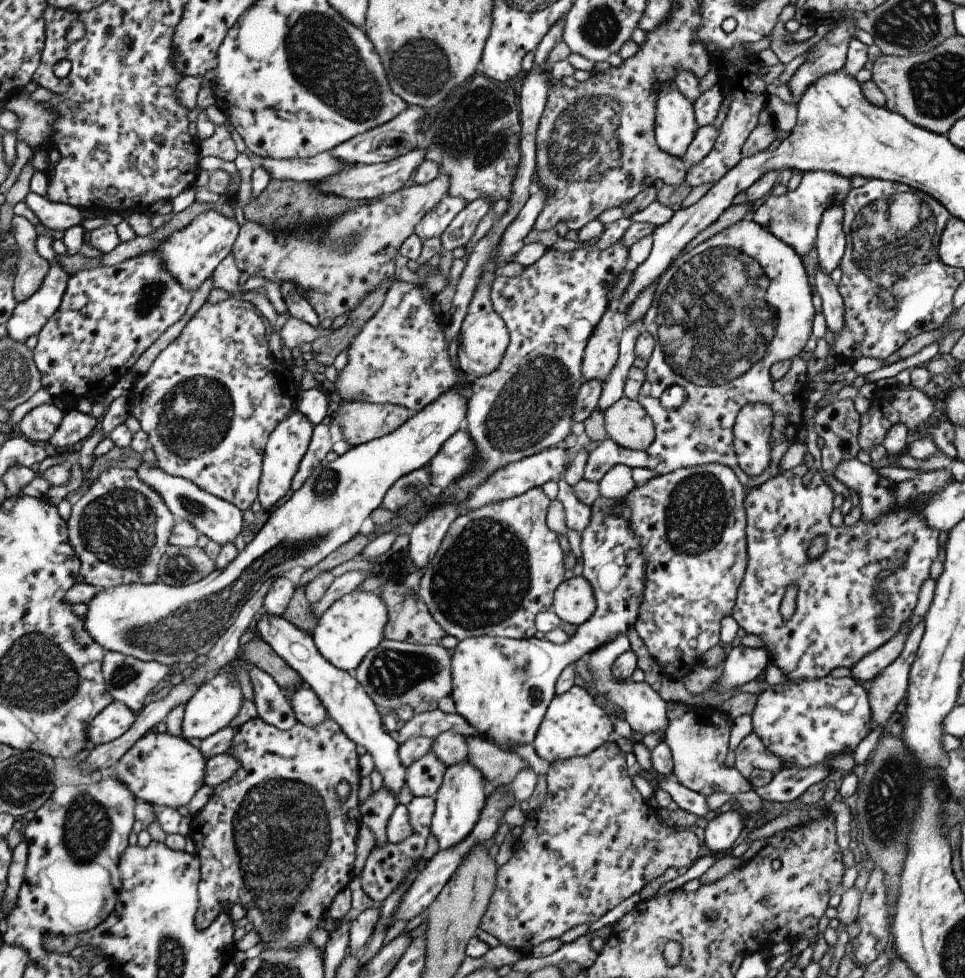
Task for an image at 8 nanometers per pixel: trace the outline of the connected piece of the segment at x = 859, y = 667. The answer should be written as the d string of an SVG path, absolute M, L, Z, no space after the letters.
M909 620L896 635L879 649L861 658L851 668L852 678L859 682L874 680L887 666L890 666L901 655L904 648L908 632L910 632L907 630L908 623Z

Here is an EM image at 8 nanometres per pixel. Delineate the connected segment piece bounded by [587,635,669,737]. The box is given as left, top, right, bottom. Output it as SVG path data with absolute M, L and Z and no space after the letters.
M618 635L618 638L604 644L604 646L601 646L590 654L590 661L587 666L594 678L596 688L598 689L597 692L604 694L610 703L621 708L622 716L625 717L634 732L640 732L644 737L652 733L662 733L663 731L665 734L665 730L669 725L668 703L660 698L657 689L651 687L645 680L635 683L632 680L618 681L613 677L611 668L613 667L614 660L622 653L630 650L631 644L629 643L629 638L626 635Z

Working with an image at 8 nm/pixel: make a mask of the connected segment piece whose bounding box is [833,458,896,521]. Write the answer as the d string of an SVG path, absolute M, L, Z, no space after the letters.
M857 458L843 460L838 463L834 469L833 476L840 480L844 486L855 490L859 494L861 506L861 518L865 521L874 520L880 515L886 514L895 505L895 482L885 480L876 473L876 470L865 463L862 463Z

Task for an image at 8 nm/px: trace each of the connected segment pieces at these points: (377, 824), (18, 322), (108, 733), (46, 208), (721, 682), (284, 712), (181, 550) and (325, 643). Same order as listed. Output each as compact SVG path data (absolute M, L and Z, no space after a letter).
M384 784L382 788L374 791L364 803L360 803L360 810L364 814L362 822L367 824L374 832L374 836L376 836L375 846L388 841L386 823L397 803L395 794Z
M50 233L37 234L37 253L44 258L46 262L49 262L47 275L44 277L40 288L30 298L27 298L24 302L18 303L15 306L12 316L10 316L8 322L5 324L7 330L6 334L10 335L19 343L25 343L30 336L34 336L34 334L37 335L46 322L48 322L48 319L61 305L70 274L66 273L64 268L58 263L58 261L56 261L57 254L52 247L54 240L54 237Z
M113 701L88 725L87 737L92 746L120 738L136 720L136 713L124 703Z
M28 193L23 201L36 214L42 225L50 230L61 230L64 233L69 228L82 226L84 220L98 217L98 214L94 214L92 211L82 210L64 203L50 202L45 196L37 193Z
M739 643L732 645L723 662L723 673L712 691L728 691L737 686L748 684L764 674L768 658L762 647L747 647Z
M254 666L248 669L258 717L281 731L292 728L298 720L289 705L288 694L267 672Z
M169 545L159 560L158 580L173 587L198 582L215 569L213 561L203 548Z
M352 591L333 602L317 620L311 635L320 654L340 670L353 673L370 649L384 636L388 609L378 592Z

